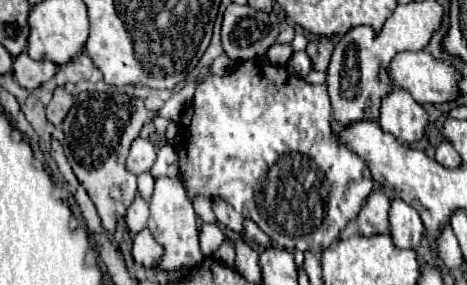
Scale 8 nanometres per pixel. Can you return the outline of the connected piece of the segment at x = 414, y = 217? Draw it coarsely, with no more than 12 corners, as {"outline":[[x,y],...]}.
{"outline":[[392,197],[390,237],[398,249],[420,245],[418,211]]}

